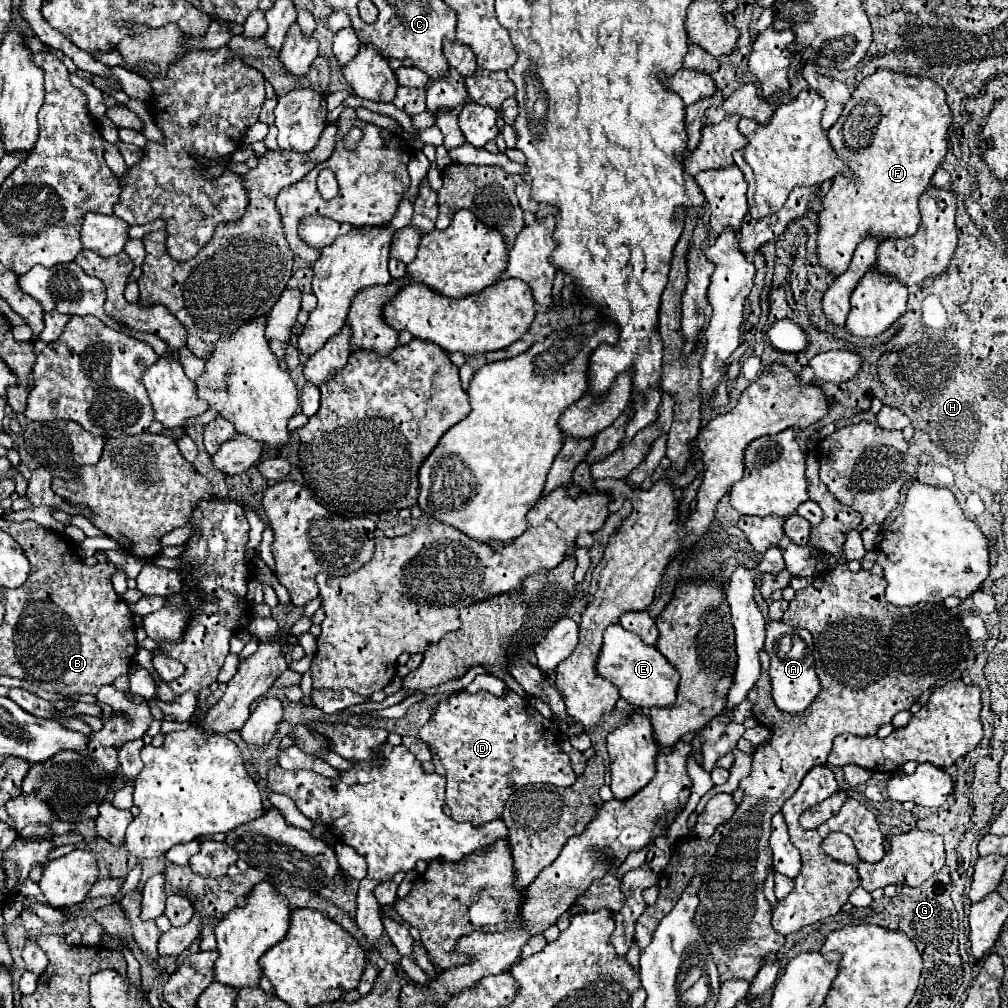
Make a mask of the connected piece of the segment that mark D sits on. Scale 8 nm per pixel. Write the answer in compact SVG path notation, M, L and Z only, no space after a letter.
M457 691L447 701L439 703L431 721L427 721L419 729L419 737L431 749L431 753L439 757L447 771L445 803L451 807L451 817L455 821L469 821L477 827L487 821L499 819L509 795L527 783L551 783L557 787L569 787L577 779L571 769L569 757L555 745L561 737L559 723L553 719L545 719L529 701L521 699L513 691L503 699L497 699L485 691L475 695L471 695L469 691Z

